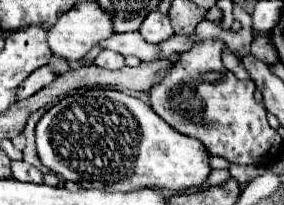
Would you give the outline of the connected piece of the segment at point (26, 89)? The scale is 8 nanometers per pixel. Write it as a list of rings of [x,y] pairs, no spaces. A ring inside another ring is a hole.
[[[43,66],[43,68],[37,68],[31,76],[27,76],[23,82],[21,82],[21,86],[17,88],[17,102],[21,102],[21,100],[25,100],[25,98],[29,98],[29,96],[33,96],[37,90],[41,90],[43,86],[47,86],[51,80],[55,80],[57,76],[47,68],[47,66]]]

